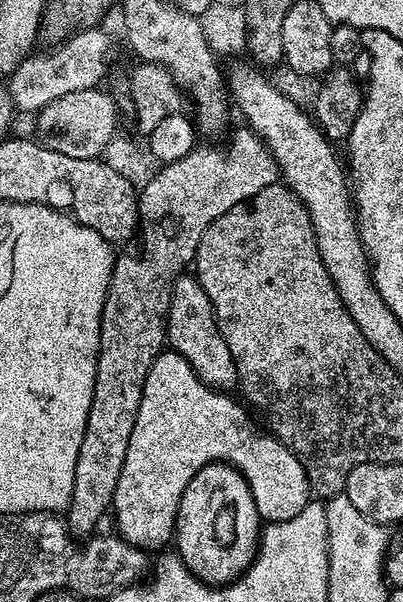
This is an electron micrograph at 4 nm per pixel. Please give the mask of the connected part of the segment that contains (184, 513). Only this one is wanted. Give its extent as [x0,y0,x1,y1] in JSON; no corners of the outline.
[174,461,262,585]

